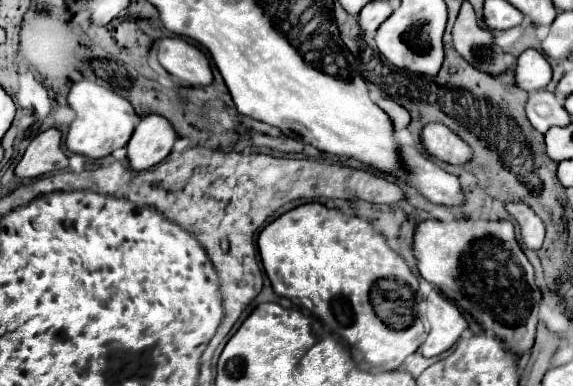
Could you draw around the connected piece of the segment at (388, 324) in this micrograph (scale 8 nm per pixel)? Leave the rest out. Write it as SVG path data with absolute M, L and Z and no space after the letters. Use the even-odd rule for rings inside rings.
M316 202L302 204L260 232L258 252L274 292L290 298L296 306L308 308L332 332L356 346L370 366L396 370L406 356L420 346L424 326L418 322L422 320L416 304L418 288L414 286L412 290L406 282L394 280L400 278L400 274L412 272L404 258L396 254L380 234L372 232L370 222ZM410 320L414 320L416 326L410 326Z

